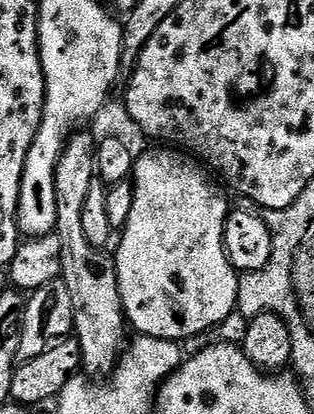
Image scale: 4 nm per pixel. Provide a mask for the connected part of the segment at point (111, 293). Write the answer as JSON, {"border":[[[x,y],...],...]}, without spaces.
{"border":[[[76,131],[72,133],[67,145],[61,151],[61,157],[57,163],[57,171],[53,179],[53,191],[57,191],[57,223],[55,233],[61,239],[61,267],[63,272],[61,280],[65,287],[69,287],[69,296],[73,298],[73,319],[75,327],[73,330],[74,340],[79,342],[83,363],[82,372],[87,375],[91,373],[104,373],[110,375],[115,372],[115,364],[119,362],[121,350],[124,348],[123,325],[125,329],[125,314],[121,303],[121,291],[117,283],[117,271],[114,260],[107,257],[102,248],[89,243],[85,239],[85,227],[81,224],[81,211],[85,211],[85,198],[89,196],[89,187],[97,184],[95,172],[95,146],[97,144],[96,134]]]}

